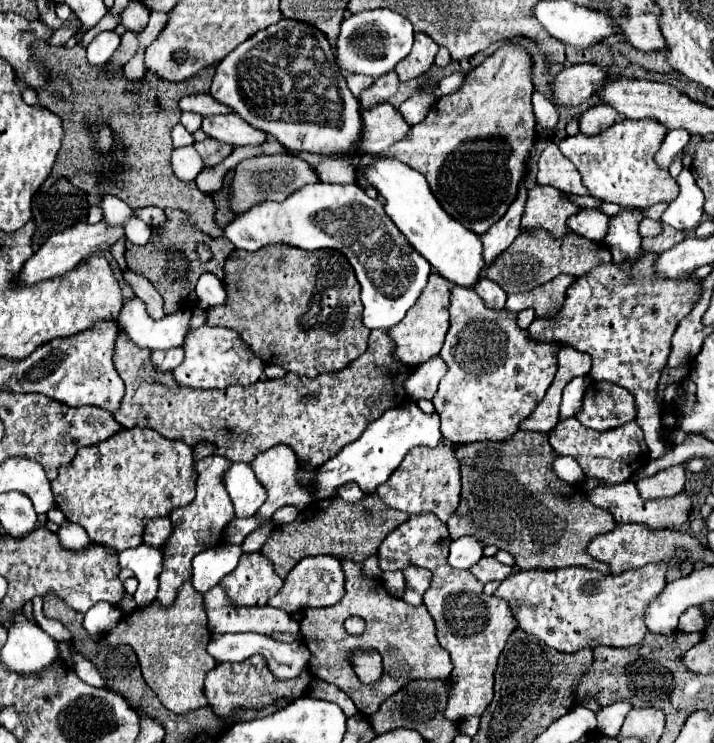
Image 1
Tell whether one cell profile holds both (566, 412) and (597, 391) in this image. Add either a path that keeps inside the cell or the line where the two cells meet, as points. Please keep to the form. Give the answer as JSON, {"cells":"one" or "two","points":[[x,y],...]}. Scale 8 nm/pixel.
{"cells":"two","points":[[576,417],[581,412],[581,407],[583,405],[585,393],[587,392],[588,386],[593,381]]}

